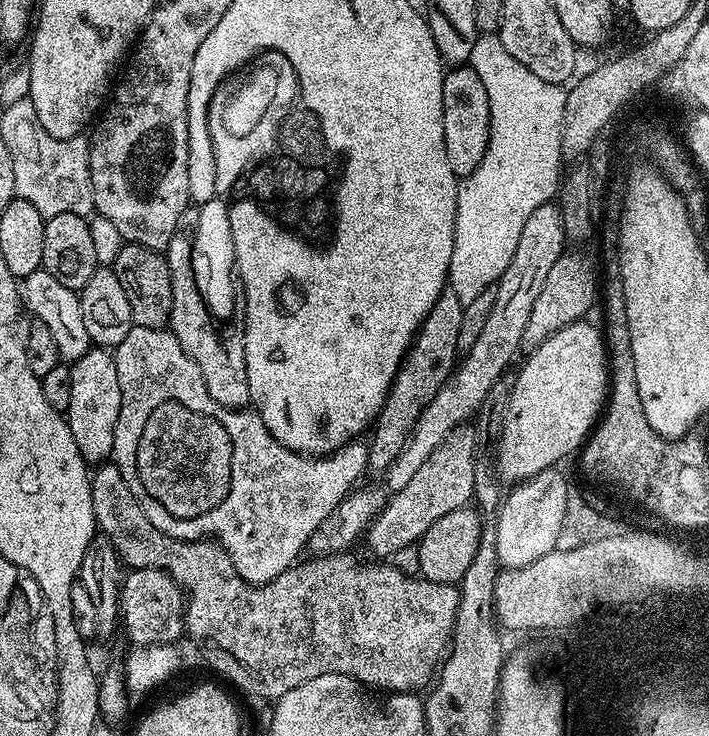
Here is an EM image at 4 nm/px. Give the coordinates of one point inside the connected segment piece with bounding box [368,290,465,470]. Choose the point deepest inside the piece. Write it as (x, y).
(432, 356)

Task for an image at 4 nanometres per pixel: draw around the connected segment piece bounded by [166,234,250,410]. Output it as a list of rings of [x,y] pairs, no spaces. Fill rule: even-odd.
[[[177,234],[170,238],[166,249],[168,269],[170,270],[170,286],[172,287],[172,305],[168,324],[170,331],[178,338],[182,350],[202,370],[202,378],[206,382],[206,390],[210,390],[210,398],[224,408],[244,410],[250,404],[250,386],[246,378],[246,354],[243,339],[224,341],[216,329],[217,321],[208,312],[199,296],[194,282],[194,269],[191,265],[191,235]]]

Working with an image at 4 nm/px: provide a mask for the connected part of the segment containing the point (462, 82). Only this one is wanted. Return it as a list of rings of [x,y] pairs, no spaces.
[[[452,66],[444,73],[442,126],[450,170],[454,171],[457,179],[464,179],[485,157],[490,126],[490,98],[486,98],[486,86],[482,86],[482,78],[478,78],[471,66]]]

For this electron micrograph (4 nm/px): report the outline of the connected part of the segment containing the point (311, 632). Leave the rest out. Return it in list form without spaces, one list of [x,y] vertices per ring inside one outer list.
[[[105,462],[91,473],[92,485],[90,486],[90,498],[94,502],[94,518],[96,519],[97,529],[106,537],[114,546],[114,550],[120,555],[121,561],[129,569],[138,568],[160,568],[167,572],[182,587],[186,593],[186,607],[182,619],[183,627],[186,629],[187,639],[196,640],[207,662],[216,672],[221,672],[226,679],[232,684],[237,684],[244,692],[249,692],[252,696],[261,696],[260,700],[264,702],[275,702],[281,696],[286,695],[294,686],[302,686],[302,682],[310,682],[310,678],[322,678],[322,674],[342,674],[352,680],[356,680],[361,686],[367,686],[369,689],[385,688],[385,693],[395,694],[398,692],[419,693],[419,688],[427,689],[433,683],[437,675],[438,668],[424,652],[432,648],[432,643],[437,640],[438,643],[447,645],[452,638],[452,628],[456,624],[456,611],[460,605],[460,589],[455,584],[439,584],[430,582],[421,578],[419,575],[407,576],[404,572],[399,572],[392,565],[392,562],[372,562],[376,564],[359,564],[352,557],[351,551],[333,552],[331,554],[322,554],[317,558],[312,558],[309,564],[303,562],[288,568],[278,578],[274,578],[268,584],[248,584],[240,575],[236,573],[234,562],[230,554],[215,539],[205,538],[203,540],[179,540],[173,536],[162,534],[150,518],[146,518],[146,510],[134,498],[130,486],[126,486],[126,478],[118,470],[114,462]]]

